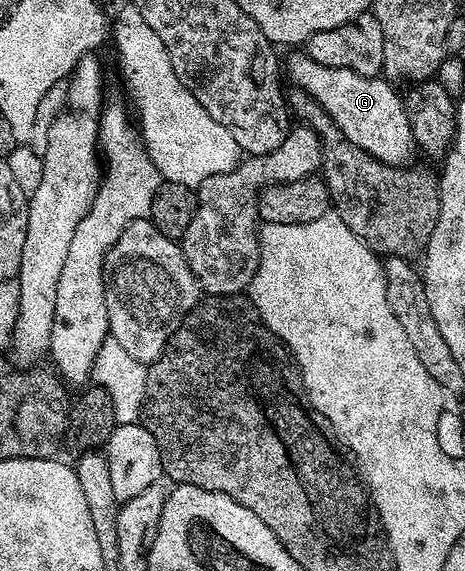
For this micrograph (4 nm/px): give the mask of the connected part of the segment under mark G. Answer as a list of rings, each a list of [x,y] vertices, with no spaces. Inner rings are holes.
[[[304,52],[290,54],[293,55],[289,58],[289,66],[287,62],[288,81],[290,78],[296,89],[307,91],[317,101],[341,129],[346,140],[389,166],[408,166],[414,161],[413,152],[418,147],[402,95],[397,95],[384,77],[368,78],[347,68],[331,68],[327,64],[319,64],[319,60],[311,60],[311,56]]]

